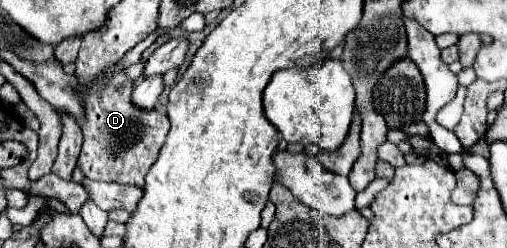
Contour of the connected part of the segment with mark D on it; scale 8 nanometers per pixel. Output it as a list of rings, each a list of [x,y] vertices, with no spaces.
[[[120,73],[102,93],[88,91],[88,119],[82,127],[84,145],[78,167],[82,167],[88,179],[134,185],[142,189],[148,167],[154,165],[162,145],[166,143],[170,121],[158,111],[142,113],[140,109],[134,109],[134,105],[130,105],[130,89],[134,89],[134,83]]]

